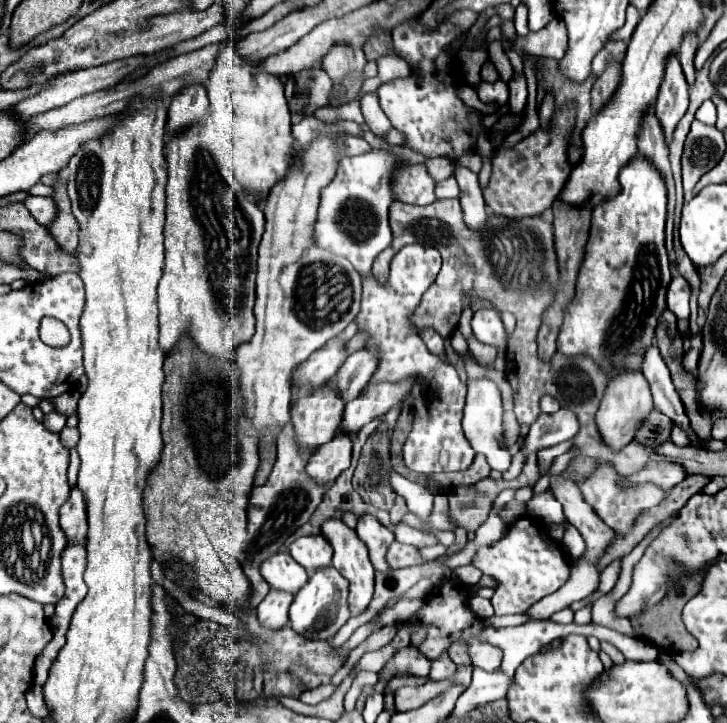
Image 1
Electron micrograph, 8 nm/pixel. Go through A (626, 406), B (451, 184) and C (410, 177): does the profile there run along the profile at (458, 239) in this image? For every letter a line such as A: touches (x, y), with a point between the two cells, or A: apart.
A: touches (600, 436)
B: touches (447, 198)
C: touches (415, 204)

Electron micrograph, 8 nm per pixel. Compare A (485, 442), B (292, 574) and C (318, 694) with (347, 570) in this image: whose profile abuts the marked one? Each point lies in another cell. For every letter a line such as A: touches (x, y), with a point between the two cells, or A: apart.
A: apart
B: apart
C: apart

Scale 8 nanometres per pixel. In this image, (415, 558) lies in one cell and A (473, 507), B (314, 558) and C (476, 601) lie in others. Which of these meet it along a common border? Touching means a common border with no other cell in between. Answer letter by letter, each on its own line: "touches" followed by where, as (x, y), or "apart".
A: apart
B: apart
C: apart

